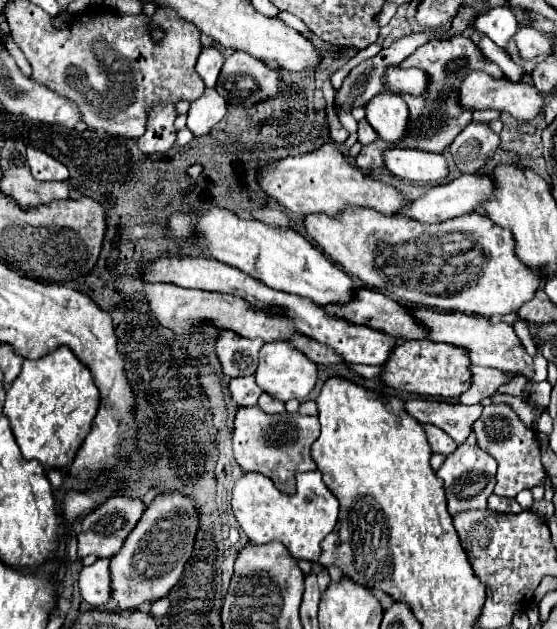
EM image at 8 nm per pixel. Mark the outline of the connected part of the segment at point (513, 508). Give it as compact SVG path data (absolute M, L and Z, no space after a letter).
M492 494L488 498L488 508L494 512L514 512L514 514L518 514L522 510L514 498L500 498L496 494Z

